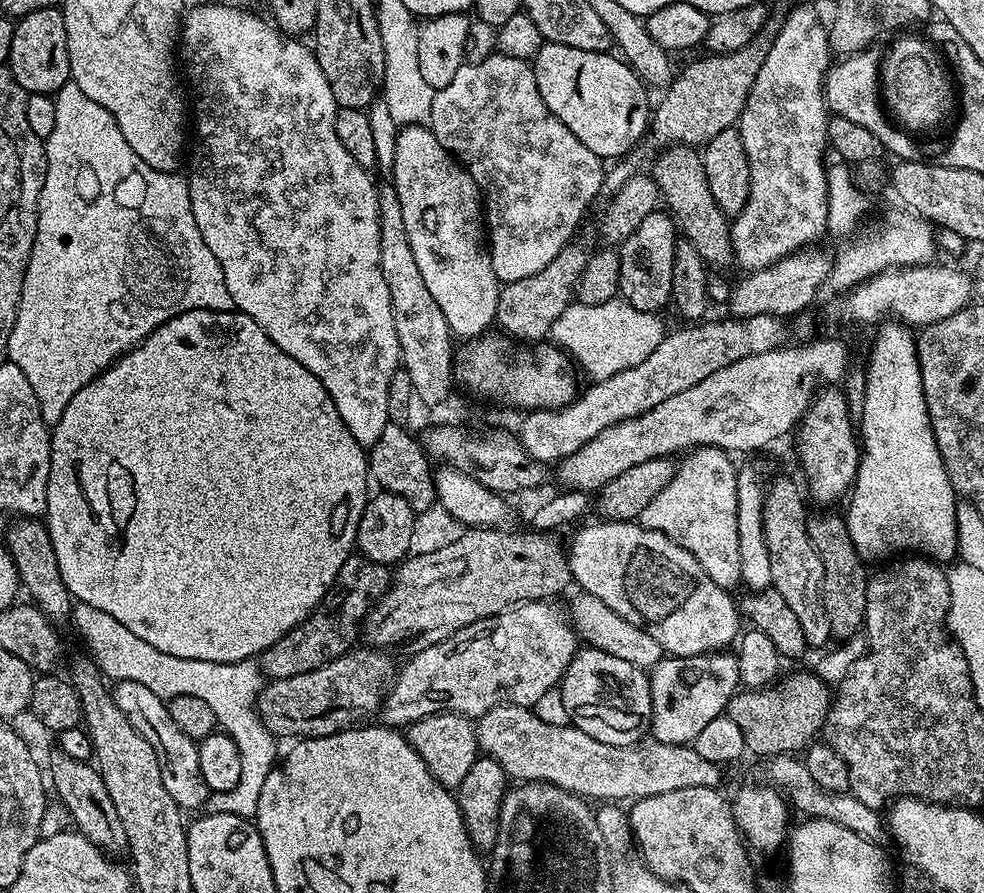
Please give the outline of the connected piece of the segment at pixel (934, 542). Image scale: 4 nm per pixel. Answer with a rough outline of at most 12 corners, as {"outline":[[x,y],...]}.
{"outline":[[881,323],[848,533],[865,562],[958,556],[958,497],[909,325]]}

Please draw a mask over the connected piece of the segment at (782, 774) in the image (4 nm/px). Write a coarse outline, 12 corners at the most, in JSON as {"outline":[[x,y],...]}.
{"outline":[[795,755],[771,757],[771,783],[803,817],[884,842],[877,809],[828,793]]}

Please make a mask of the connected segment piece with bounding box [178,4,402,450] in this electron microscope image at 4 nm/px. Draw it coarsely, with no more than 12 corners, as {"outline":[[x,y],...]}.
{"outline":[[189,7],[226,290],[360,447],[402,364],[378,184],[315,51]]}

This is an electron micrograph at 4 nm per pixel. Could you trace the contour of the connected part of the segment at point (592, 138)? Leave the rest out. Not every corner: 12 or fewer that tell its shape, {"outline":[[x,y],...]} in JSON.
{"outline":[[545,42],[542,102],[601,158],[645,139],[643,80],[619,55]]}

